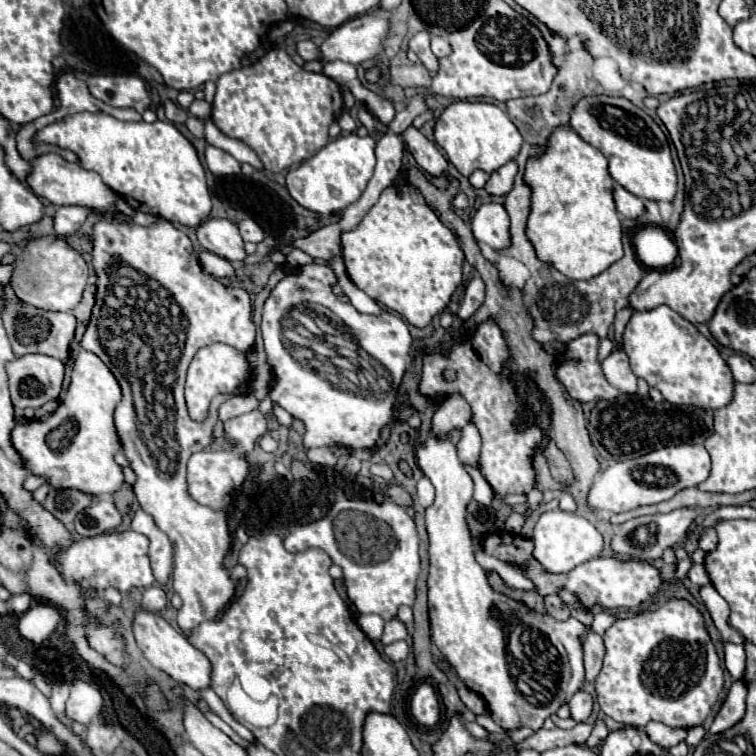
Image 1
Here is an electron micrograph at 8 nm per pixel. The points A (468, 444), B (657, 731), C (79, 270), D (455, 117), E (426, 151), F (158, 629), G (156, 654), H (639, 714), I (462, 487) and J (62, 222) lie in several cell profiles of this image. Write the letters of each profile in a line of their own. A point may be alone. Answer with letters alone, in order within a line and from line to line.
A
B
C
D
E
F G
H
I
J

